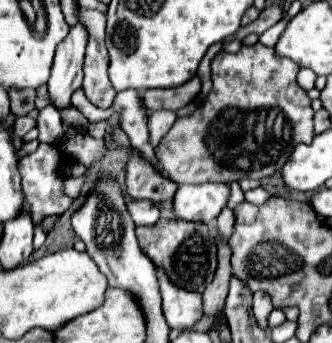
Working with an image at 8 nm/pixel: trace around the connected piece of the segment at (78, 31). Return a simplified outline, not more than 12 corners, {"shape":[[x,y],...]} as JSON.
{"shape":[[73,26],[57,46],[51,106],[69,108],[81,88],[87,30]]}

